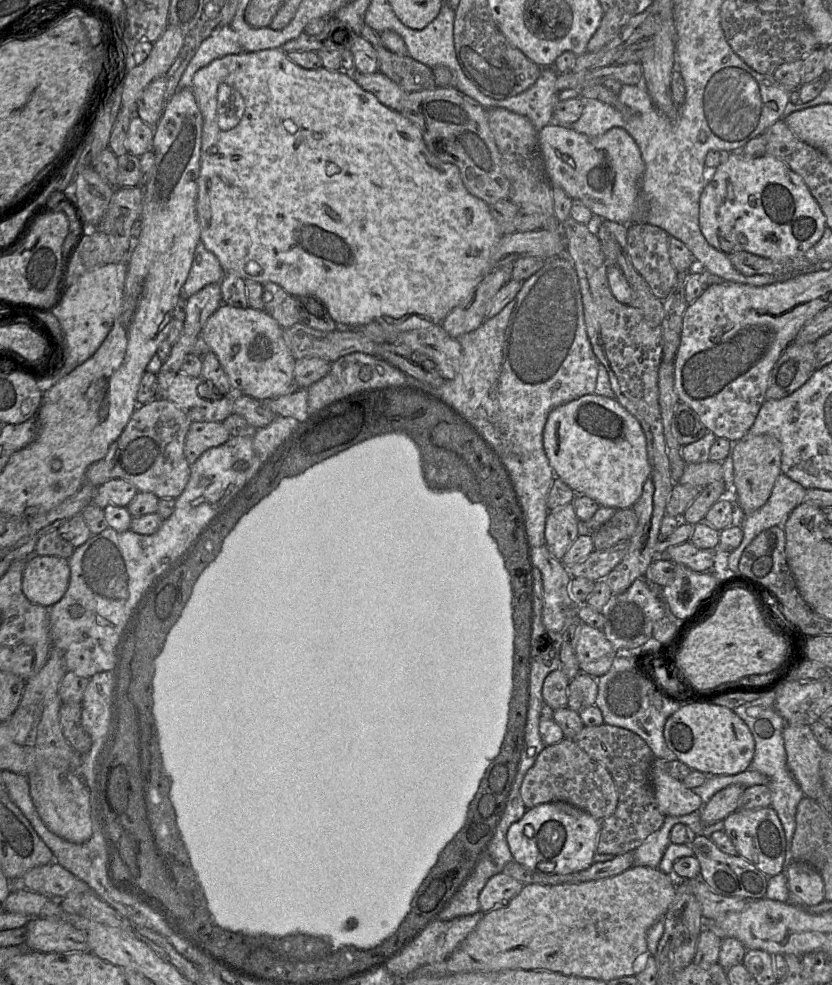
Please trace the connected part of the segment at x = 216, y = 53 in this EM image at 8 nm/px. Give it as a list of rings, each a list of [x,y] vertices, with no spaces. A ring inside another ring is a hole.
[[[230,25],[224,26],[201,43],[184,71],[178,83],[178,89],[191,88],[196,71],[207,66],[212,61],[229,54],[240,54],[242,52],[243,48],[237,34]]]

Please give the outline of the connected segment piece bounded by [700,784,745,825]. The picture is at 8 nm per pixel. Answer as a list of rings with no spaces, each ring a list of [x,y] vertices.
[[[729,785],[718,791],[700,810],[701,821],[704,825],[711,825],[723,821],[728,815],[738,809],[738,800],[745,787]]]

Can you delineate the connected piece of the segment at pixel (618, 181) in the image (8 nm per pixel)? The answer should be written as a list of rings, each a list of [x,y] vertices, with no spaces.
[[[551,123],[539,131],[538,139],[553,186],[580,200],[600,220],[634,224],[631,218],[638,202],[645,163],[639,146],[625,129],[613,127],[601,136],[589,137],[569,126]]]

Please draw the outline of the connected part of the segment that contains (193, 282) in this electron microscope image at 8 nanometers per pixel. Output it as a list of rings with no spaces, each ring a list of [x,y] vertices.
[[[200,240],[196,246],[192,266],[182,287],[182,295],[189,298],[209,284],[220,283],[224,270],[219,259]]]

